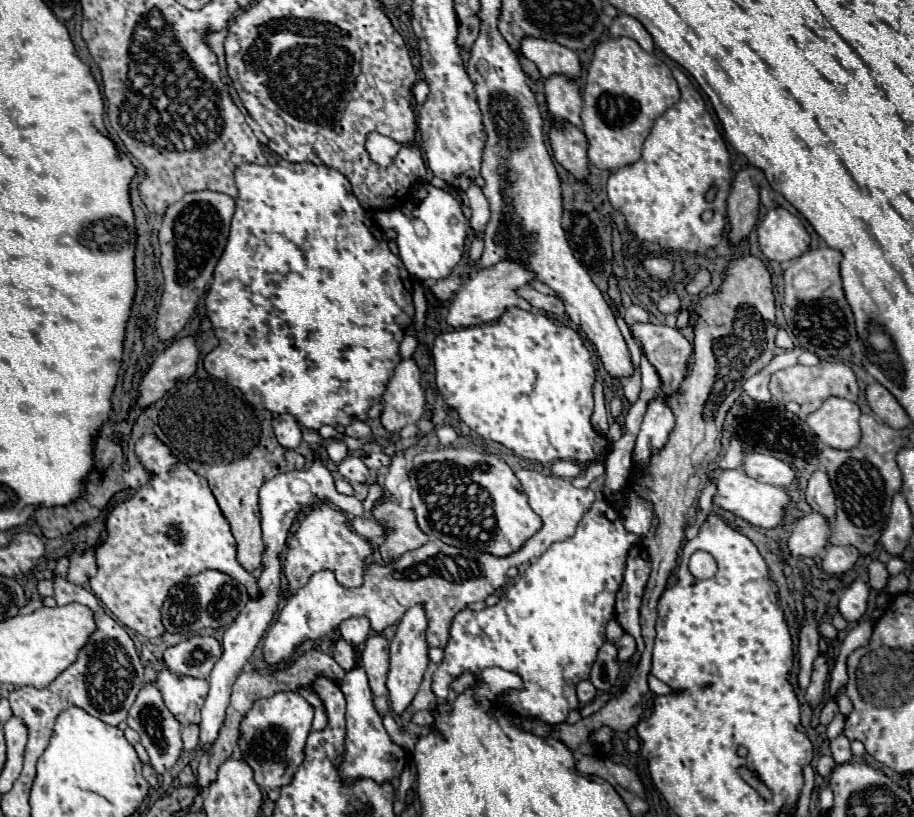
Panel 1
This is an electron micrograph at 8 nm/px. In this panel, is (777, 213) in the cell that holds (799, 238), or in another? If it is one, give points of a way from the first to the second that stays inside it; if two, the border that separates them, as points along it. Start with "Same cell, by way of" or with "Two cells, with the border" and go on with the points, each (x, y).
Same cell, by way of (790, 223)

